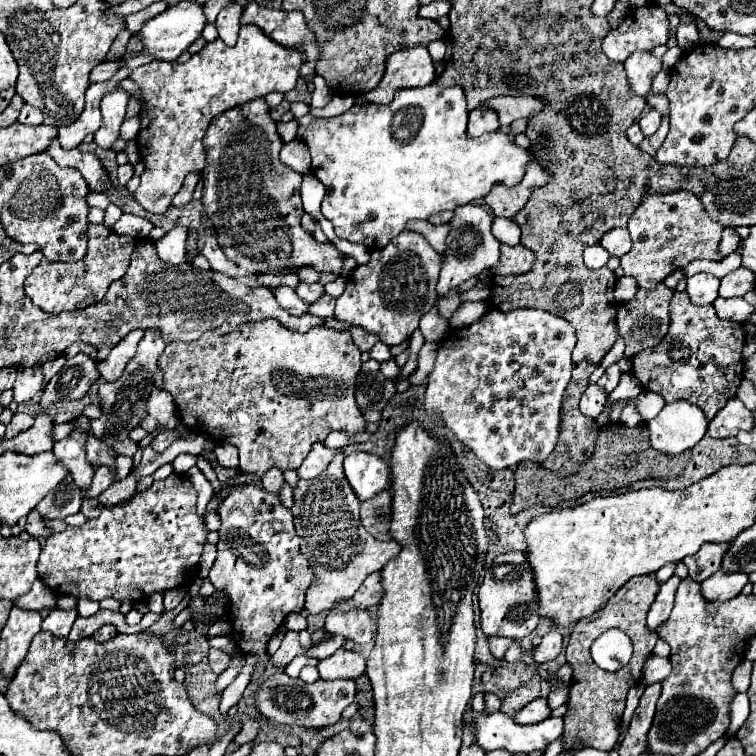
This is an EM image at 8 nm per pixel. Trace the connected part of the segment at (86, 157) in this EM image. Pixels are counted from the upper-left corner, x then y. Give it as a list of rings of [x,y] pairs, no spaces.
[[[54,139],[50,143],[50,149],[46,149],[46,153],[60,165],[60,167],[74,167],[78,169],[84,179],[88,181],[90,189],[96,191],[96,193],[102,193],[102,191],[116,191],[116,187],[112,185],[110,181],[110,175],[108,171],[102,167],[100,159],[90,153],[90,151],[80,151],[80,149],[72,149],[72,151],[66,151],[60,147],[58,139]]]

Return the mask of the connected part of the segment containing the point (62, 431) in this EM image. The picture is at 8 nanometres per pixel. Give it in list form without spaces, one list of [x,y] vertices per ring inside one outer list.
[[[77,418],[63,424],[54,425],[53,428],[54,442],[62,440],[63,438],[67,437],[71,433],[72,427],[74,426],[76,419]]]

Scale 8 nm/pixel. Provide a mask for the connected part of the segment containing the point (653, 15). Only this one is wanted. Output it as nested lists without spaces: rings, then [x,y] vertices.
[[[644,5],[628,13],[634,13],[634,17],[626,17],[602,43],[602,51],[612,61],[626,61],[630,53],[638,49],[650,51],[656,45],[666,45],[670,39],[668,13],[660,5]]]

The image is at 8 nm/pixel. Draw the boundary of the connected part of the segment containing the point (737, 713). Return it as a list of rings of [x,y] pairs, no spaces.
[[[744,693],[736,695],[730,703],[730,709],[732,709],[732,723],[730,723],[728,731],[730,731],[730,735],[734,735],[740,729],[740,725],[748,719],[748,695],[744,695]]]

